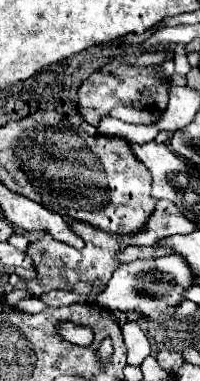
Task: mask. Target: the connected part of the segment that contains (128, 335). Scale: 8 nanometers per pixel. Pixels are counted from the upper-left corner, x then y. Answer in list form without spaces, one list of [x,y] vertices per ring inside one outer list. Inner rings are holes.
[[[128,321],[122,327],[122,333],[124,333],[124,343],[128,347],[128,363],[140,365],[150,355],[150,343],[146,333],[138,327],[136,321]]]

